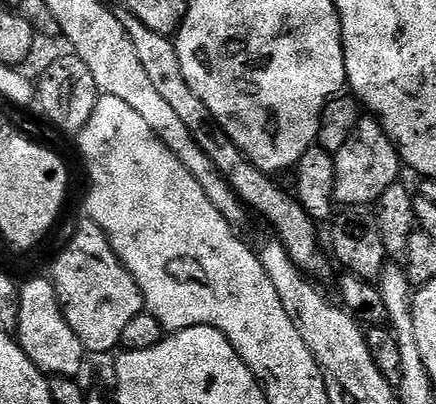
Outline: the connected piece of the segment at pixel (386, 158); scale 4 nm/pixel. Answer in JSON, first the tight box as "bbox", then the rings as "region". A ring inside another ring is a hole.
{"bbox":[334,117,401,207],"region":[[[374,117],[360,118],[359,124],[347,138],[347,144],[334,152],[336,165],[336,204],[348,207],[366,207],[378,204],[381,193],[400,182],[401,153],[385,129]],[[343,203],[343,204],[341,204]]]}

